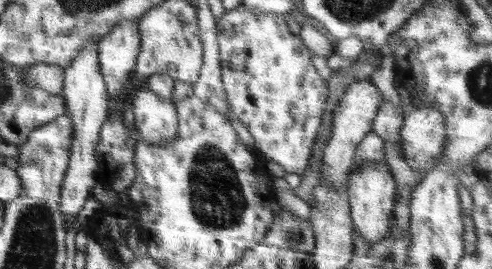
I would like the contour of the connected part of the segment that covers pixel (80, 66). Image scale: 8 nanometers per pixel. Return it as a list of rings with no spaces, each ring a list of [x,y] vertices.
[[[92,41],[72,59],[72,64],[64,69],[63,95],[66,101],[66,113],[70,115],[73,124],[73,147],[69,157],[69,165],[63,184],[61,185],[61,203],[59,213],[63,215],[63,225],[65,231],[72,226],[72,222],[77,220],[77,215],[84,208],[84,203],[96,185],[94,175],[97,169],[95,163],[95,146],[100,138],[100,131],[103,122],[110,114],[112,104],[108,99],[106,85],[99,69],[98,41]]]

